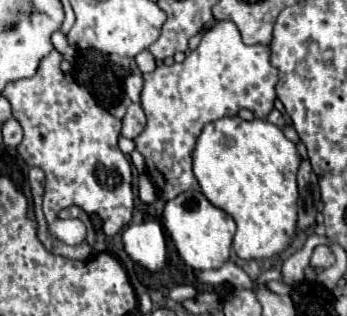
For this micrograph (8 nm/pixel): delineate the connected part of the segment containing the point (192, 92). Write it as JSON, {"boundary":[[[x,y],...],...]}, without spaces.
{"boundary":[[[219,21],[203,37],[197,49],[193,49],[183,63],[159,65],[153,73],[143,75],[141,107],[147,117],[145,129],[133,139],[135,149],[143,155],[147,177],[157,191],[159,199],[175,199],[183,191],[197,191],[199,181],[193,175],[193,147],[207,123],[213,123],[223,117],[235,117],[235,111],[249,109],[257,119],[265,119],[273,109],[277,69],[271,65],[271,49],[265,45],[245,45],[241,33],[233,21]]]}

